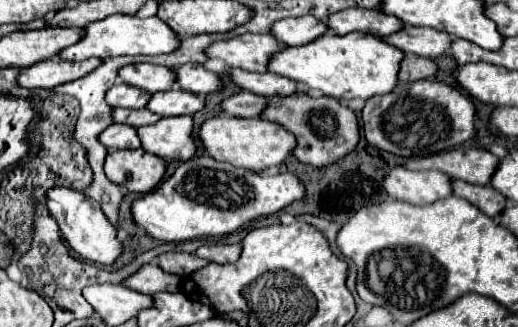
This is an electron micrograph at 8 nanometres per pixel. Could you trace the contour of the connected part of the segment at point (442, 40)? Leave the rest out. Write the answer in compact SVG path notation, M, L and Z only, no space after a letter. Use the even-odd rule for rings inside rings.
M405 25L397 33L383 37L385 43L401 49L403 53L413 53L421 57L439 57L449 49L449 35L429 27L409 27Z

